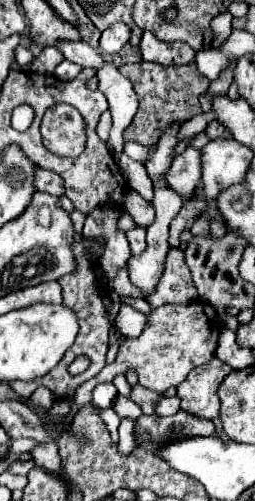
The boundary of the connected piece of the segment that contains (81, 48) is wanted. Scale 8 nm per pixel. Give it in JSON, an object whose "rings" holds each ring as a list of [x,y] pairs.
{"rings":[[[61,39],[61,43],[59,43],[59,41],[55,43],[55,47],[63,53],[65,59],[69,59],[69,61],[73,61],[73,63],[79,63],[81,67],[99,69],[101,63],[105,63],[103,57],[101,57],[95,49],[91,49],[85,41],[75,43],[75,41],[65,41],[65,39]]]}

